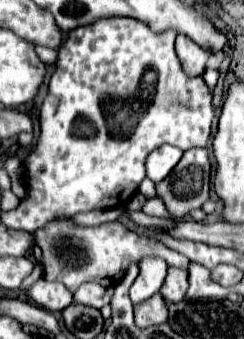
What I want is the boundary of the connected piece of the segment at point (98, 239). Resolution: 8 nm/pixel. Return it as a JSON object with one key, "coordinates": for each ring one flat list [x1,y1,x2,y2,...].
{"coordinates":[[49,221,49,225,45,225,43,229,37,229,35,237,37,237,35,243,43,251,43,261,41,261,45,271,43,277,47,281,65,283,65,287,71,293,85,281,99,283,101,287,111,287,111,285,115,287,123,279,127,267,131,263,139,263,145,257,161,257,167,261,167,265,179,267,179,269,189,267,189,259,185,255,165,245,159,245,159,241,135,235,133,231,125,229,117,221,103,223,99,227,79,227,73,223]]}

